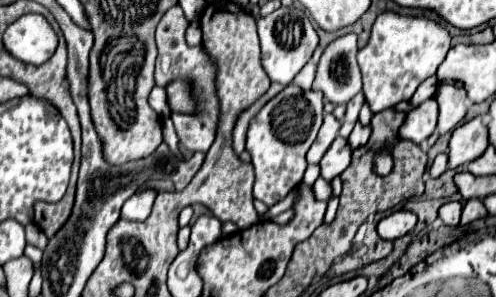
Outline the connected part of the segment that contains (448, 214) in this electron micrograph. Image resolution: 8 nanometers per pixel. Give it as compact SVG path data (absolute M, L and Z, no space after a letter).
M446 203L440 207L438 211L438 217L444 221L444 225L452 225L452 227L458 227L460 223L460 213L462 213L462 203Z

